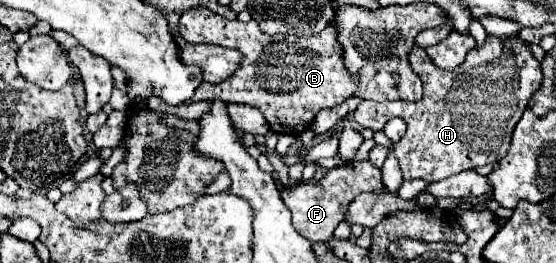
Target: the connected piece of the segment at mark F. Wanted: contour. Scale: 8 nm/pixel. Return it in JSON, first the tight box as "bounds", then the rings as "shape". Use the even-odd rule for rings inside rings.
{"bounds":[281,161,383,243],"shape":[[[347,161],[341,167],[329,169],[325,177],[317,183],[301,183],[295,187],[285,187],[281,191],[281,197],[285,205],[293,213],[293,227],[311,243],[315,241],[327,241],[333,237],[335,227],[343,221],[343,213],[347,211],[347,205],[359,195],[359,193],[377,193],[383,189],[379,169],[371,165],[369,161]]]}

